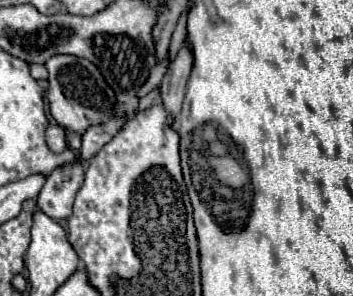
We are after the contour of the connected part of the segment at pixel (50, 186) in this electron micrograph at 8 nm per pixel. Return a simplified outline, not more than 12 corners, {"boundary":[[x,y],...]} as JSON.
{"boundary":[[83,163],[55,169],[39,209],[67,219],[83,183]]}

